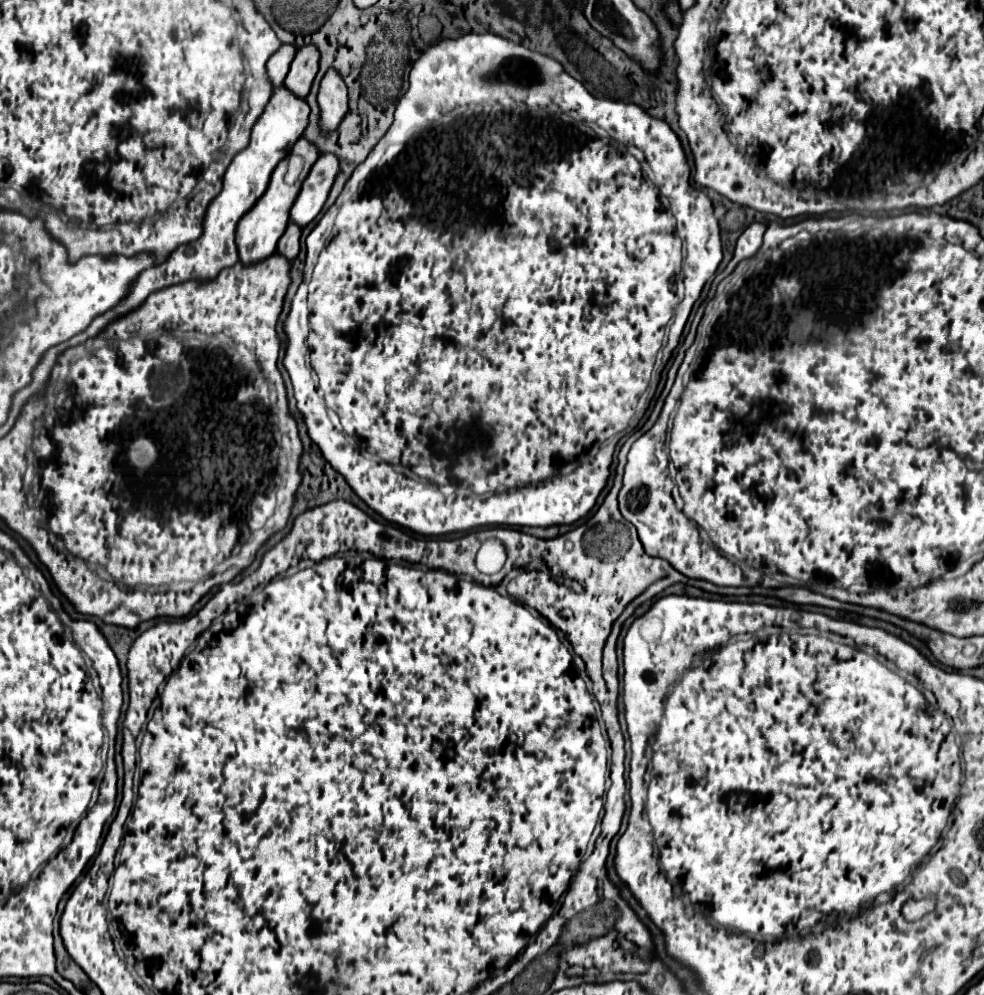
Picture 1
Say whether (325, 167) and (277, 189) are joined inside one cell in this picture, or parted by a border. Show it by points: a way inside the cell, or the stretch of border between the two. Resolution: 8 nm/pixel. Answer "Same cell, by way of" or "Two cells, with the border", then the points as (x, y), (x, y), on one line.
Two cells, with the border (291, 221), (290, 212), (292, 206), (296, 198), (298, 198), (304, 180), (308, 177), (312, 166), (318, 161), (321, 153)

